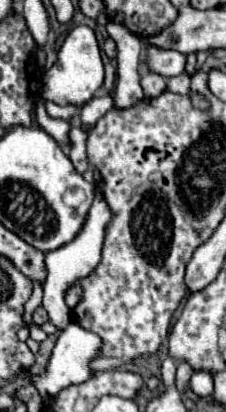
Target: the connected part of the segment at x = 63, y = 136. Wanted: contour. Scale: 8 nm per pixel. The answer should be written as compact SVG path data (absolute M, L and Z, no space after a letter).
M39 100L35 114L37 114L39 126L41 126L47 134L51 134L59 144L67 144L67 146L71 144L71 140L69 140L71 124L69 124L67 120L61 120L61 118L51 118L51 116L47 116L47 112L45 112L45 108L43 108L43 100Z

